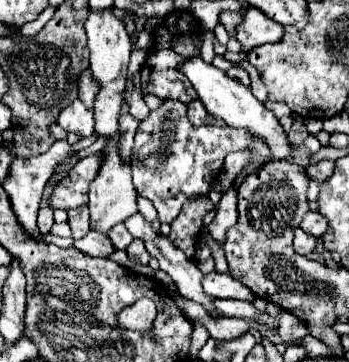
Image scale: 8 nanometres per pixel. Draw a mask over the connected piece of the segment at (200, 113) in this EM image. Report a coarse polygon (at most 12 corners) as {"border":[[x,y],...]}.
{"border":[[199,99],[189,103],[189,121],[199,127],[217,123],[209,119],[207,109]]}

